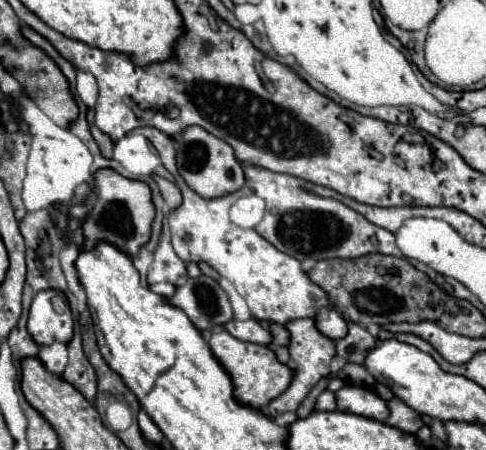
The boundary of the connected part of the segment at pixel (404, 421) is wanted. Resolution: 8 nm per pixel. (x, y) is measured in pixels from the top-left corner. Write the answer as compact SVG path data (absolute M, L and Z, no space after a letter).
M393 396L393 398L389 400L389 410L391 410L391 414L389 414L387 422L385 422L385 424L389 424L389 426L395 426L395 428L399 428L399 430L403 430L403 432L409 432L409 434L415 434L415 432L423 426L421 414L415 412L411 406L407 406L407 404L405 404L401 398L397 398L397 396Z

